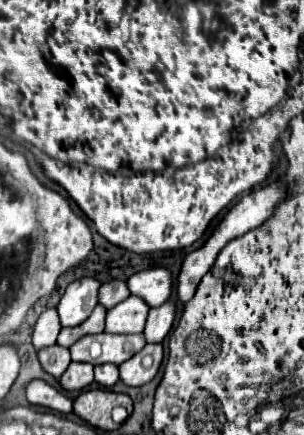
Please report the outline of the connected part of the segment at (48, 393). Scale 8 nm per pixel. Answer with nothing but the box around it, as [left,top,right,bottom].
[26,380,72,414]

